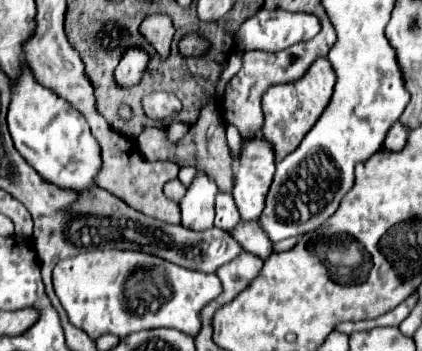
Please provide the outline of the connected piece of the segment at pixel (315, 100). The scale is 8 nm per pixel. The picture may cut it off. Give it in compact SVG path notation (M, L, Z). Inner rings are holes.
M316 59L310 67L308 73L304 73L304 77L300 77L300 81L294 83L284 83L284 85L272 85L272 89L268 89L262 97L262 109L264 109L264 139L272 143L274 153L276 153L276 161L284 159L288 153L292 153L296 149L296 145L300 145L300 141L304 139L304 135L314 127L314 123L318 121L320 113L324 111L324 107L328 105L330 97L332 97L332 87L334 87L334 69L330 65L328 59Z

